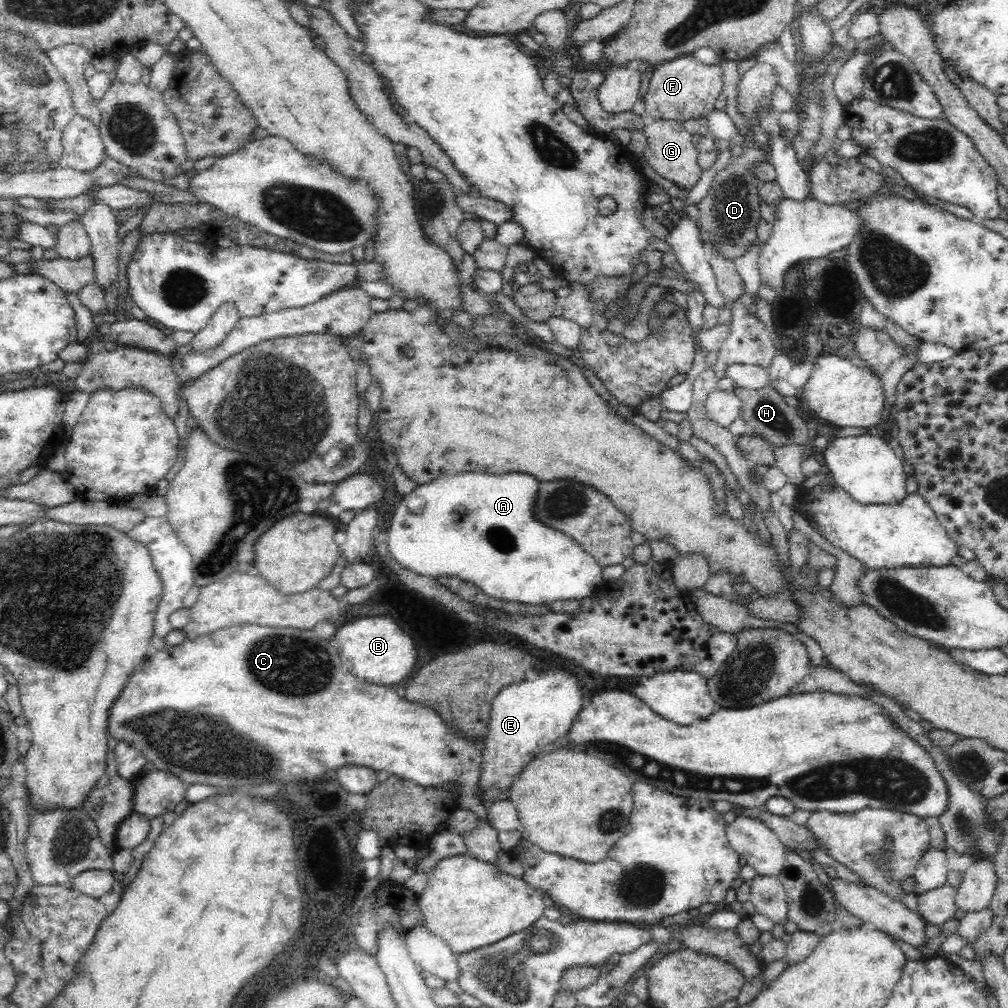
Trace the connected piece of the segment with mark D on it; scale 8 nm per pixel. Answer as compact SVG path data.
M735 138L737 152L729 165L718 171L712 181L708 194L699 202L698 218L699 233L705 247L726 258L740 258L746 252L746 246L757 240L756 226L760 215L760 182L752 173L752 166L764 159L762 151L756 147L741 146L741 140Z

